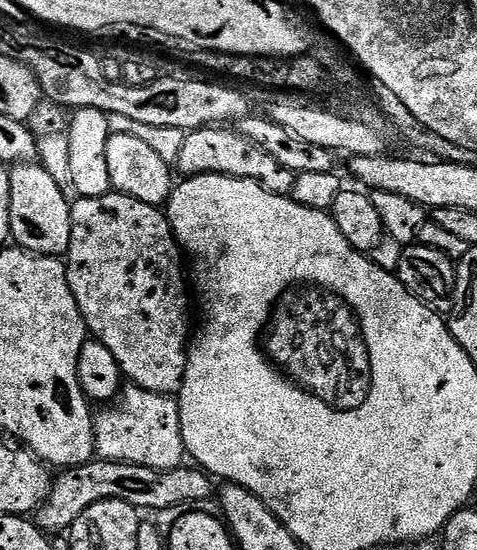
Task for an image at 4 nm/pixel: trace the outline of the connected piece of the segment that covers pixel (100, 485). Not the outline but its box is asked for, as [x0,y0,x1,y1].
[36,462,216,532]

